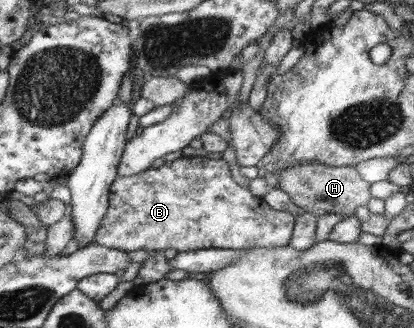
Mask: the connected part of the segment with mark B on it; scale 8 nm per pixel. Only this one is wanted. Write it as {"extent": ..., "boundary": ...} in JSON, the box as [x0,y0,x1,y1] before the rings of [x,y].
{"extent":[95,156,296,252],"boundary":[[[182,156],[174,162],[164,163],[158,169],[148,169],[139,176],[118,177],[110,191],[110,208],[95,235],[98,245],[110,249],[123,252],[138,249],[164,252],[166,249],[176,249],[187,252],[198,249],[276,248],[290,245],[294,235],[296,215],[270,209],[262,197],[254,197],[248,189],[242,189],[232,179],[228,163],[220,156],[217,159],[200,156],[200,165],[188,165],[188,159]]]}

